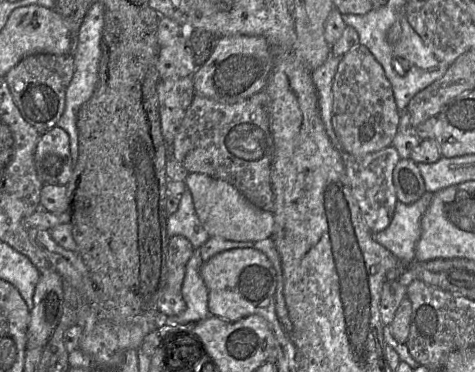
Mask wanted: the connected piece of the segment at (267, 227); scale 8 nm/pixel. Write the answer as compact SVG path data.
M189 173L185 185L190 191L198 218L210 237L229 241L257 242L272 236L274 217L247 200L228 182L201 173Z

